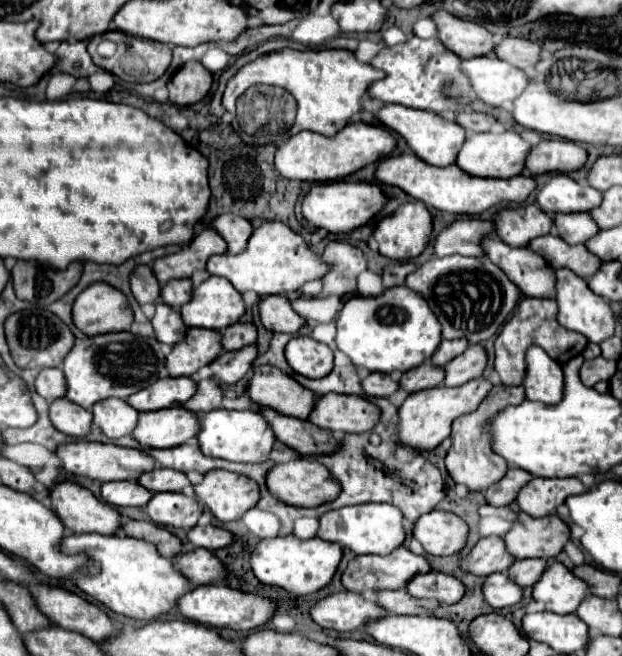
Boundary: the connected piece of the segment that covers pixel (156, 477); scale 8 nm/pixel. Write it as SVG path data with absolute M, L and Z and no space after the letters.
M157 468L153 472L145 472L139 478L139 484L151 492L183 492L187 486L191 486L189 478L183 472L171 468Z

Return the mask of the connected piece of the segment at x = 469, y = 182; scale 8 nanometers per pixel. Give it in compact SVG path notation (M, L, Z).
M399 154L399 156L383 158L377 166L377 178L383 184L405 190L409 196L421 200L423 204L435 210L449 212L449 214L467 214L467 216L479 216L491 208L501 208L501 206L507 206L507 208L521 206L537 186L537 180L531 176L515 176L507 180L479 178L463 172L455 164L447 168L431 166L415 154Z

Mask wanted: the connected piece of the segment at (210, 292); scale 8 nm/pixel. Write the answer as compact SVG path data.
M211 276L193 288L193 300L181 306L185 326L223 330L245 314L241 294L225 278Z

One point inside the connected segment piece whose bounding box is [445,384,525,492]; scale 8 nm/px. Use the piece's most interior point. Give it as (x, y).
(471, 461)

